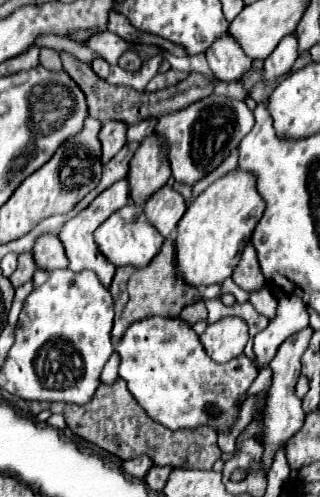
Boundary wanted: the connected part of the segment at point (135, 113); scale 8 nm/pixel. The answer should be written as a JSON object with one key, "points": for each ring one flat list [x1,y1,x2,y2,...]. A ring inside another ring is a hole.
{"points":[[62,53,62,65,64,65,64,71,84,91,86,103,88,103,88,115,90,117,94,117,94,119,96,117,136,117,136,119,130,119,128,125,138,123,138,121,148,119,148,117,162,117,162,115,176,113,176,111,188,107,188,105,192,105,192,103,196,103,196,101,212,95,212,91,214,91,212,79,208,75,202,75,202,73,190,73,178,85,166,87,166,89,156,91,156,93,138,93,138,91,128,89,128,87,114,87,114,85,108,85,106,81,100,81,88,65,76,61,68,53]]}

